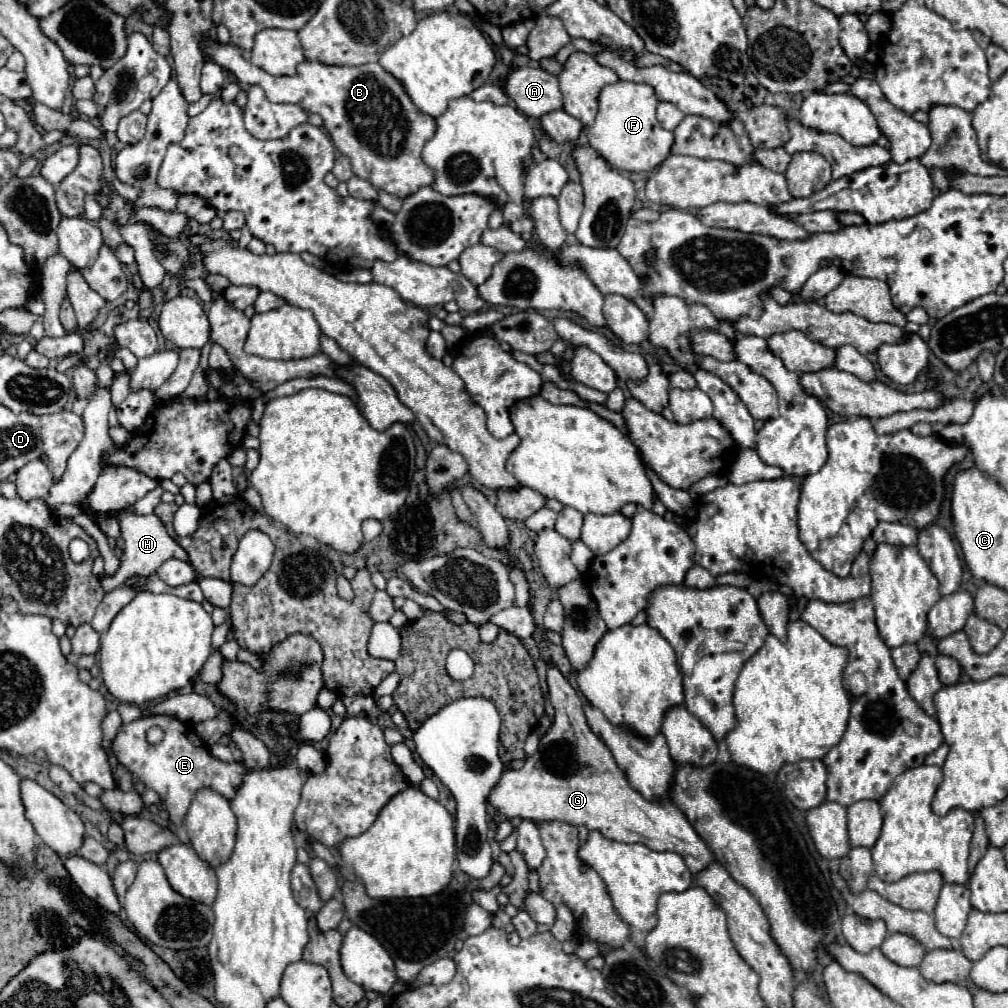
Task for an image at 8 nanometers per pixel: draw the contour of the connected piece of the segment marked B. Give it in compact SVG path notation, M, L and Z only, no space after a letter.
M205 40L203 50L221 68L231 70L241 84L259 84L271 102L299 104L301 108L319 114L335 148L345 154L337 158L333 166L337 180L347 182L355 172L355 176L369 180L377 190L385 190L399 198L407 198L415 192L415 188L431 184L433 172L421 160L421 150L435 134L435 118L417 110L401 82L377 62L361 66L335 66L305 60L299 64L297 76L271 76L247 62L231 44Z

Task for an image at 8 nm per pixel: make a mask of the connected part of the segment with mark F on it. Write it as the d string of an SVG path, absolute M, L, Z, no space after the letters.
M615 82L607 84L599 92L599 112L589 128L589 144L617 170L625 172L645 172L659 166L669 154L673 144L673 132L661 128L655 118L655 108L659 100L651 92L649 84L635 82Z

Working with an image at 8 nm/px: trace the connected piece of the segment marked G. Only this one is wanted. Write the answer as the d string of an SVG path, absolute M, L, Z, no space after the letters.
M553 662L547 666L547 684L549 700L555 708L551 728L541 736L539 750L525 760L521 770L505 770L501 774L487 802L507 820L531 820L535 824L557 820L599 830L611 840L639 842L657 852L679 852L697 878L701 870L715 862L715 856L691 828L683 812L669 798L645 800L627 784L609 748L589 730L583 714L583 696Z

